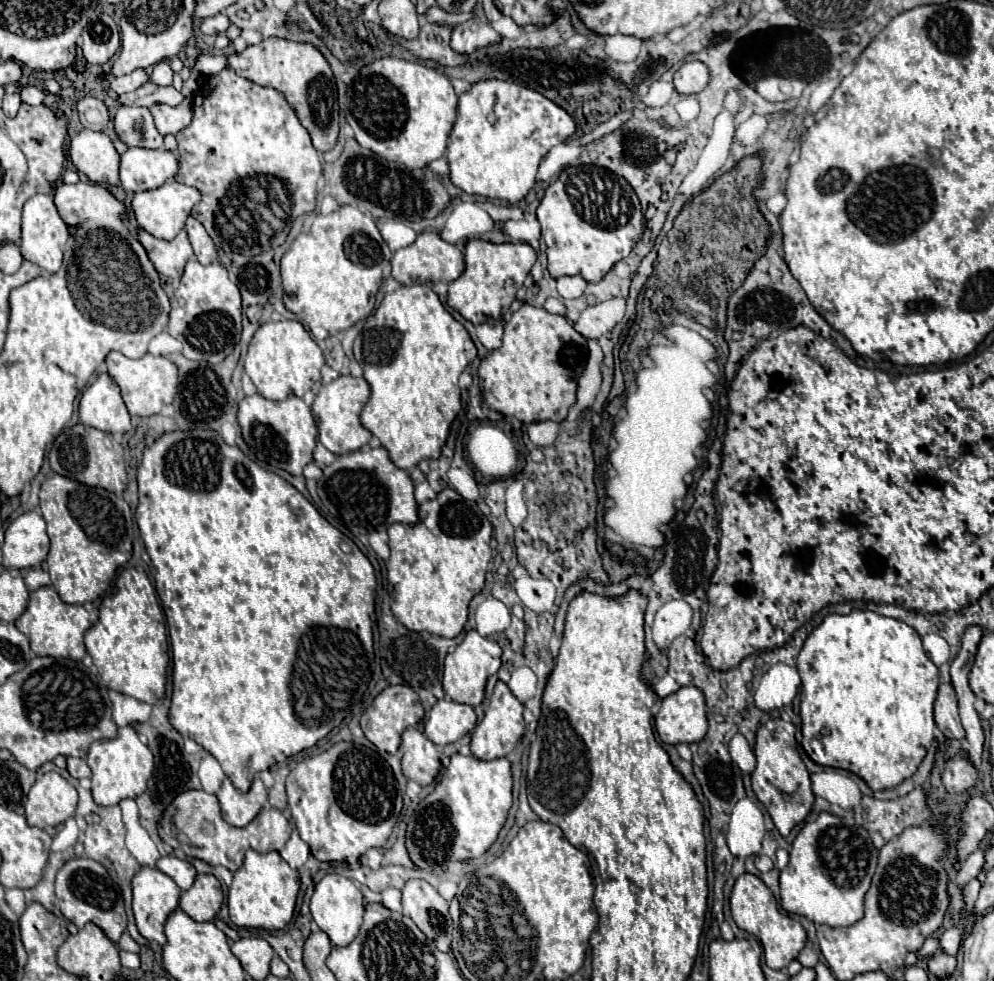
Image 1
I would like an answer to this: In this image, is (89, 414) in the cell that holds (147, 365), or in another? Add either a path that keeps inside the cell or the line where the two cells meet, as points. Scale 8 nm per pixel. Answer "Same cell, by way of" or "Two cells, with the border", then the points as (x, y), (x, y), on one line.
Two cells, with the border (105, 370), (112, 377), (115, 385), (118, 385), (124, 404), (133, 419)

